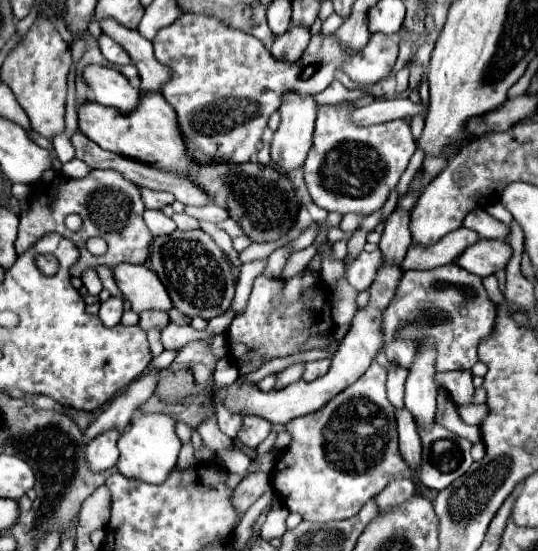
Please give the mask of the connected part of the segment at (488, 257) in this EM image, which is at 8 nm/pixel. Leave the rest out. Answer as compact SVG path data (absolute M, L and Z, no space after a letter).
M478 239L474 245L462 251L454 263L466 269L468 273L486 277L486 275L496 273L498 269L506 269L510 255L512 255L512 247L506 241Z

